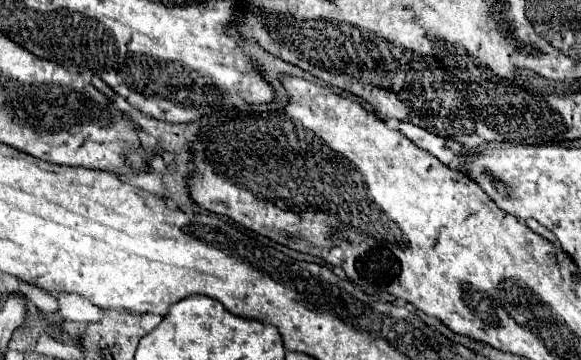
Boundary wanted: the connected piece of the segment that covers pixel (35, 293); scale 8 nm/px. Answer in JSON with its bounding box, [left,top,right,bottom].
[18,281,59,313]

